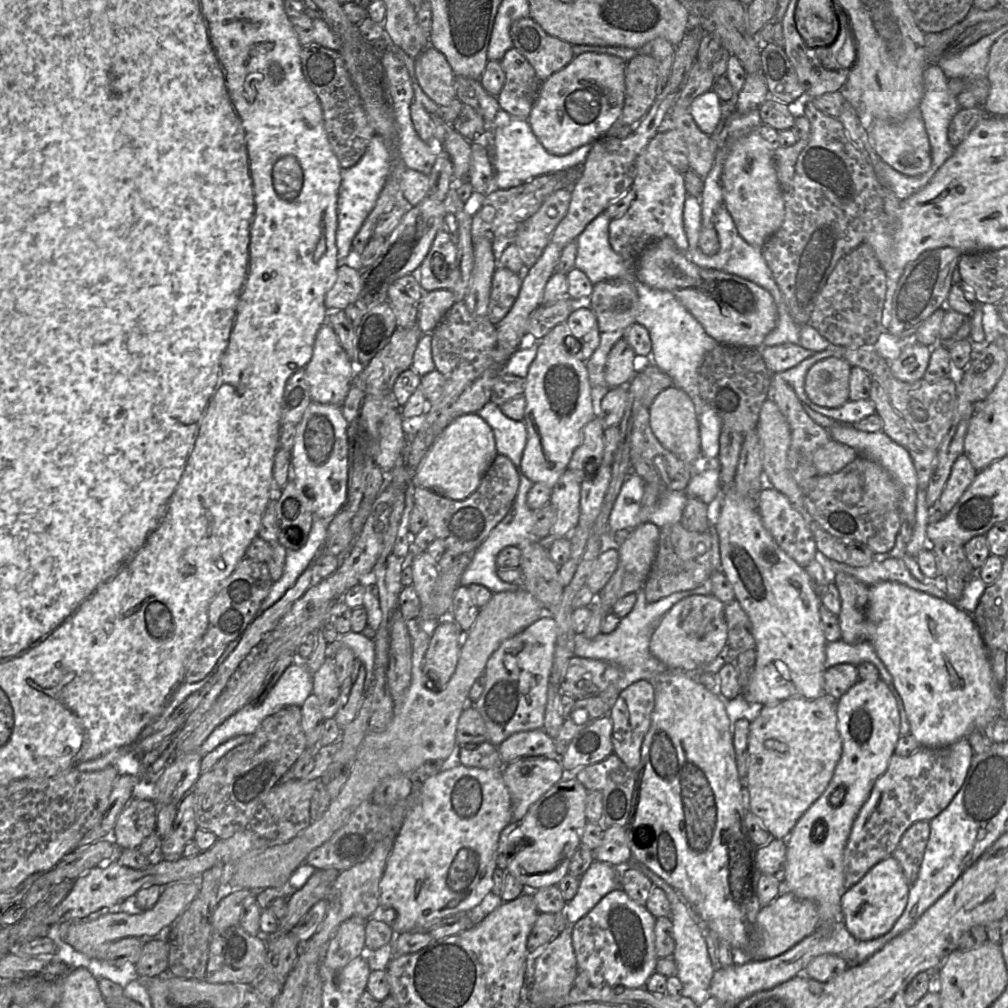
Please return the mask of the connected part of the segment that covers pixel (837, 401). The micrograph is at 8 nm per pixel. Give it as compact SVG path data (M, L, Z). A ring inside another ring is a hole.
M842 356L828 357L814 364L804 380L809 400L828 408L838 408L849 401L851 368Z

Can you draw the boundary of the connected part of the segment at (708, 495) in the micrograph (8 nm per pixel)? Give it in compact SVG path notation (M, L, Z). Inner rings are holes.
M718 458L708 460L708 469L693 475L685 489L687 497L697 498L706 504L721 496L723 485L720 480Z

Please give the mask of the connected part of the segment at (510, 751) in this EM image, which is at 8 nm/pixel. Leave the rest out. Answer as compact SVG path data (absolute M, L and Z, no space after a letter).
M543 729L514 733L497 748L505 764L521 757L545 756L557 759L554 739Z

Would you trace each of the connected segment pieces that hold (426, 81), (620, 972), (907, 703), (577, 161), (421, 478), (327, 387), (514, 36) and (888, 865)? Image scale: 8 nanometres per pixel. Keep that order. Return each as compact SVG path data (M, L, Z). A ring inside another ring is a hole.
M429 45L415 59L415 75L424 93L438 106L449 106L456 98L455 74L446 57Z
M617 888L606 894L584 917L579 919L572 926L572 946L575 951L578 968L587 973L590 983L596 987L617 987L626 988L645 988L649 977L655 972L658 957L655 952L655 926L656 918L647 910L644 905L640 905L633 901L622 888Z
M884 581L870 586L869 603L866 613L867 639L873 645L878 657L892 676L894 687L899 693L910 724L910 735L914 736L922 747L938 748L948 746L957 740L968 737L974 728L986 728L994 719L1002 714L1002 695L995 682L989 649L984 643L979 628L972 615L960 609L954 602L942 599L922 591L915 590L905 584L895 581Z
M512 118L498 122L491 133L491 164L494 168L496 188L509 189L541 175L580 168L592 147L593 143L585 144L569 154L557 156L543 147L527 120Z
M477 413L456 418L434 441L414 474L414 483L453 500L468 498L479 486L498 451L492 428Z
M325 322L319 329L311 360L303 370L309 385L311 400L321 404L341 406L352 385L356 366L348 357L332 326Z
M531 17L515 21L510 36L513 48L528 60L541 82L574 58L571 44L546 33Z
M889 856L874 865L858 883L846 889L841 898L842 920L849 933L861 941L886 934L906 907L909 887L894 857Z

